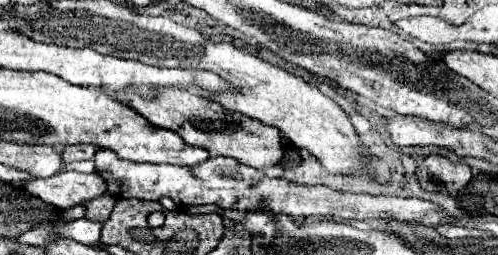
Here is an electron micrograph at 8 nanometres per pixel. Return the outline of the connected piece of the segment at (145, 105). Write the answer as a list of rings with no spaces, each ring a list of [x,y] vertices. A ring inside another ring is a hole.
[[[163,88],[163,90],[157,90],[157,96],[153,100],[141,98],[133,90],[123,90],[123,92],[113,92],[113,98],[137,110],[151,124],[177,132],[187,144],[207,150],[209,156],[231,156],[237,162],[253,166],[253,168],[275,166],[283,160],[283,144],[279,136],[281,132],[277,128],[265,126],[263,122],[247,118],[239,112],[227,112],[221,104],[205,96],[193,94],[189,90]]]

